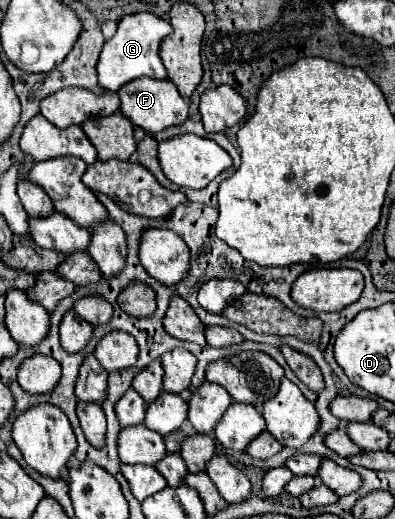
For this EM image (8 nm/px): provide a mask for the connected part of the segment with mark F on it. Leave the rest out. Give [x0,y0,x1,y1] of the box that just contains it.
[118,76,188,134]

